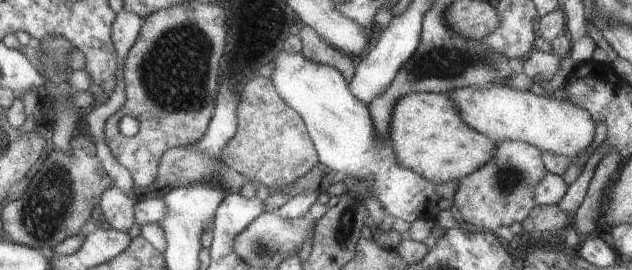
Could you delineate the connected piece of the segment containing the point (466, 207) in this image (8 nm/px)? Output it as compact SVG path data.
M509 140L498 143L494 158L485 166L479 167L473 174L458 181L458 191L454 201L465 221L473 227L492 234L515 221L526 220L538 203L534 200L534 189L545 174L542 151L526 141Z

